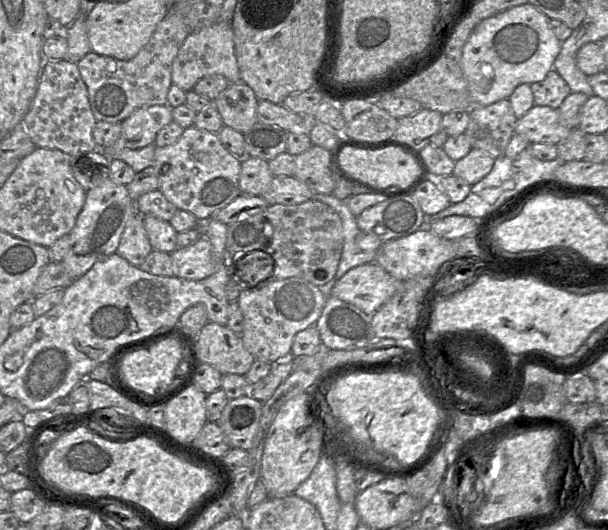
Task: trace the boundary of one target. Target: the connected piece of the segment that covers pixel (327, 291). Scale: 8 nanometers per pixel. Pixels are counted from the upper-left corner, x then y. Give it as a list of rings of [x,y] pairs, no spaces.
[[[314,194],[312,199],[332,207],[340,216],[343,225],[343,249],[336,274],[329,282],[319,287],[320,291],[328,297],[331,296],[336,282],[347,271],[374,261],[383,241],[363,232],[358,227],[357,216],[351,212],[345,201],[332,194]]]

